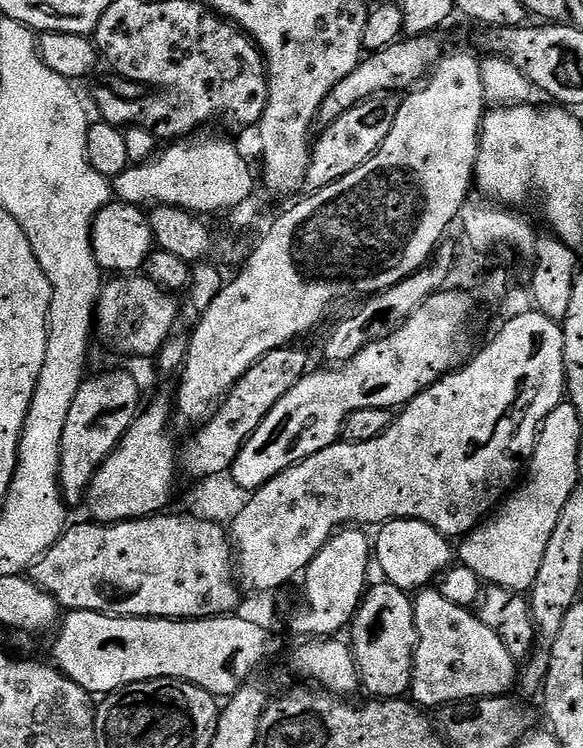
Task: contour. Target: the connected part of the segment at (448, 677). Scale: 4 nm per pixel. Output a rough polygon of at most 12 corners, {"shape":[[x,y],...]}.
{"shape":[[415,597],[410,699],[503,696],[518,664],[475,611]]}

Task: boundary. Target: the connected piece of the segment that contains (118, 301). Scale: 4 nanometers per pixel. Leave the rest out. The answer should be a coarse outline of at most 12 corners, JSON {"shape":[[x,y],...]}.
{"shape":[[143,274],[103,285],[94,328],[124,356],[155,357],[178,300]]}

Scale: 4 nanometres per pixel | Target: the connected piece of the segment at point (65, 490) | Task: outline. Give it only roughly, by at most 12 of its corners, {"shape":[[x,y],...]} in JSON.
{"shape":[[128,372],[89,375],[62,430],[75,506],[141,408]]}

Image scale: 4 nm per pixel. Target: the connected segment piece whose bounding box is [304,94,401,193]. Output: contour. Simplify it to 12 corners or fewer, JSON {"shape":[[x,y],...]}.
{"shape":[[396,94],[371,96],[323,129],[304,188],[346,178],[386,142]]}

